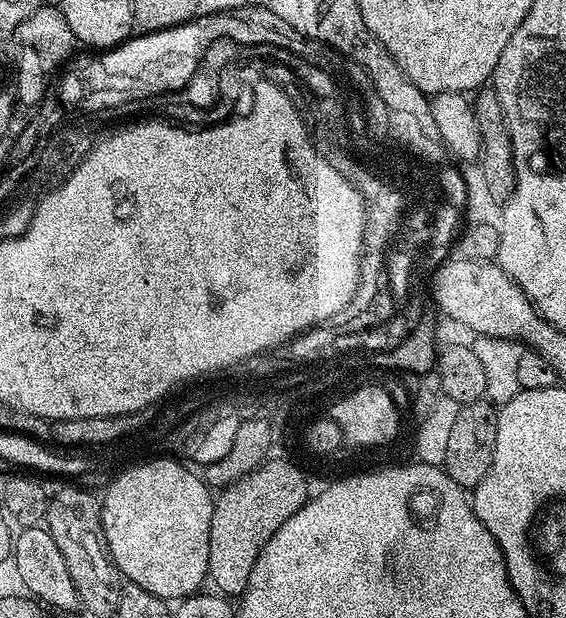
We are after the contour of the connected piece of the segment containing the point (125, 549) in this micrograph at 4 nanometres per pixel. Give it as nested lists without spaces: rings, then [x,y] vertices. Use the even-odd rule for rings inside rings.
[[[176,459],[124,467],[118,473],[120,476],[108,486],[107,493],[101,496],[99,510],[103,538],[114,567],[130,583],[168,602],[179,602],[196,595],[204,587],[203,580],[205,584],[208,579],[209,565],[213,560],[213,550],[209,546],[209,526],[215,509],[213,492],[196,473],[195,477],[186,467],[191,469]]]

